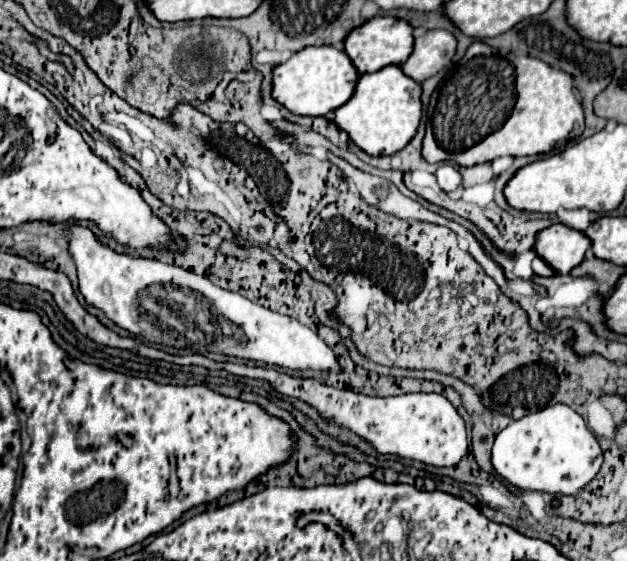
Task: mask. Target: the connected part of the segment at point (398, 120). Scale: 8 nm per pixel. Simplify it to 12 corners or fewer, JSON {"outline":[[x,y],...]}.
{"outline":[[400,66],[362,74],[336,126],[372,156],[416,136],[420,84]]}

